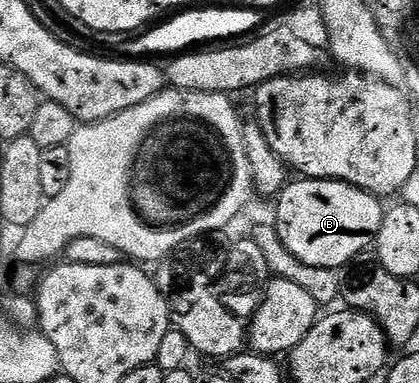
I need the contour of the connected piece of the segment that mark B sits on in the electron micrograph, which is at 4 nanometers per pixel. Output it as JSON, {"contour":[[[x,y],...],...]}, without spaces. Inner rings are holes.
{"contour":[[[301,179],[298,185],[286,184],[277,197],[277,228],[287,250],[309,267],[342,270],[358,253],[372,248],[385,212],[380,198],[354,189],[343,181]]]}

